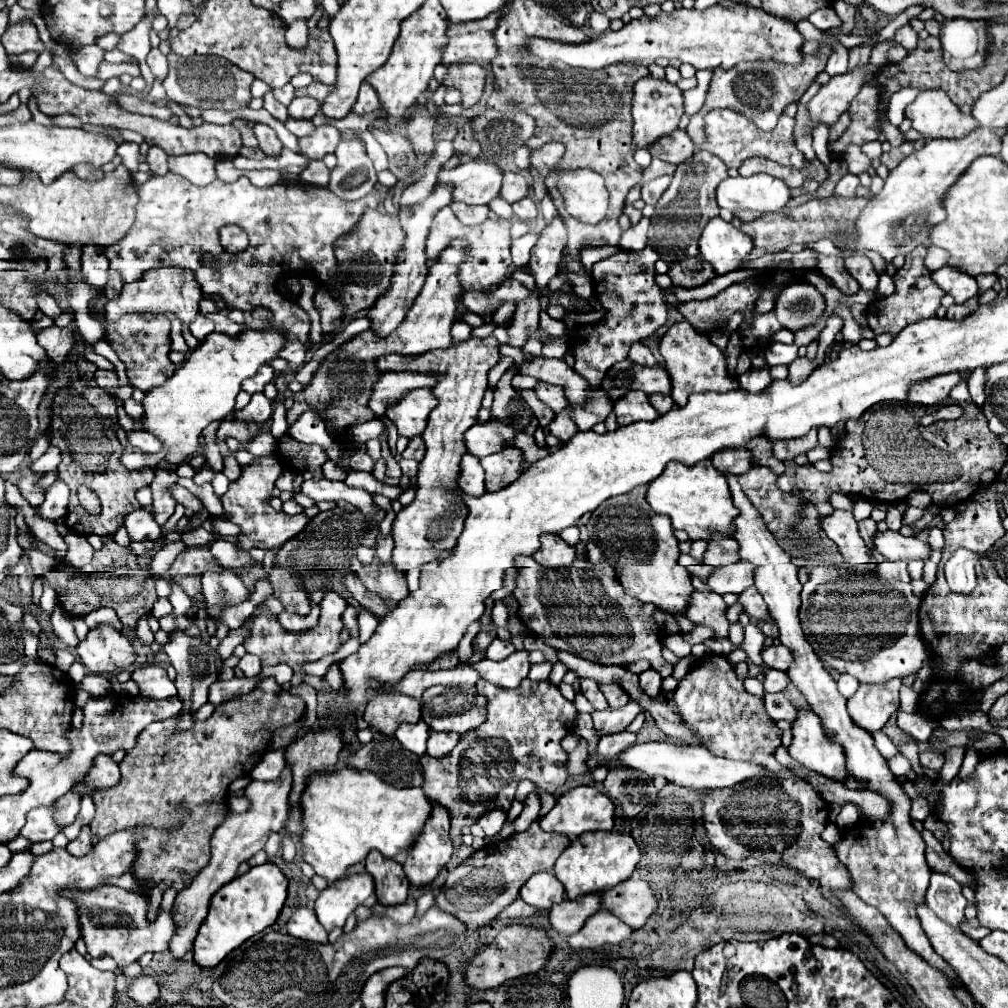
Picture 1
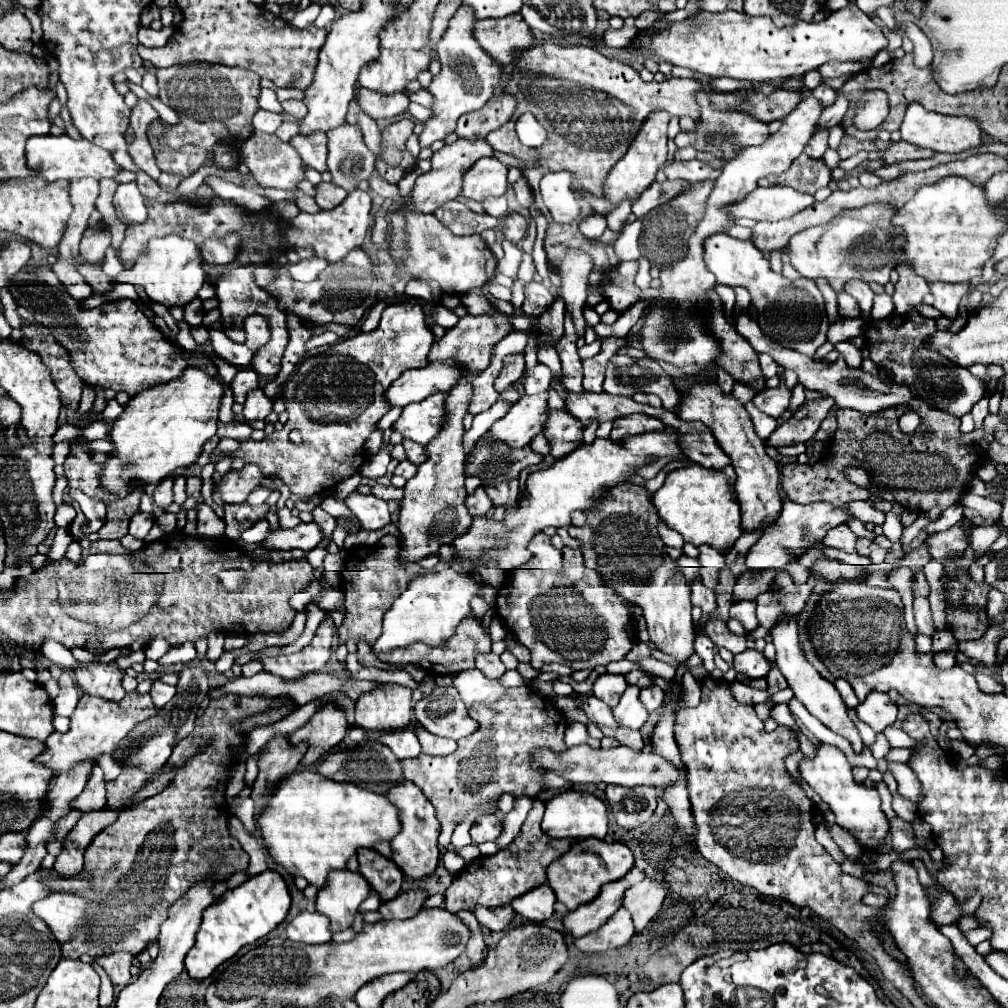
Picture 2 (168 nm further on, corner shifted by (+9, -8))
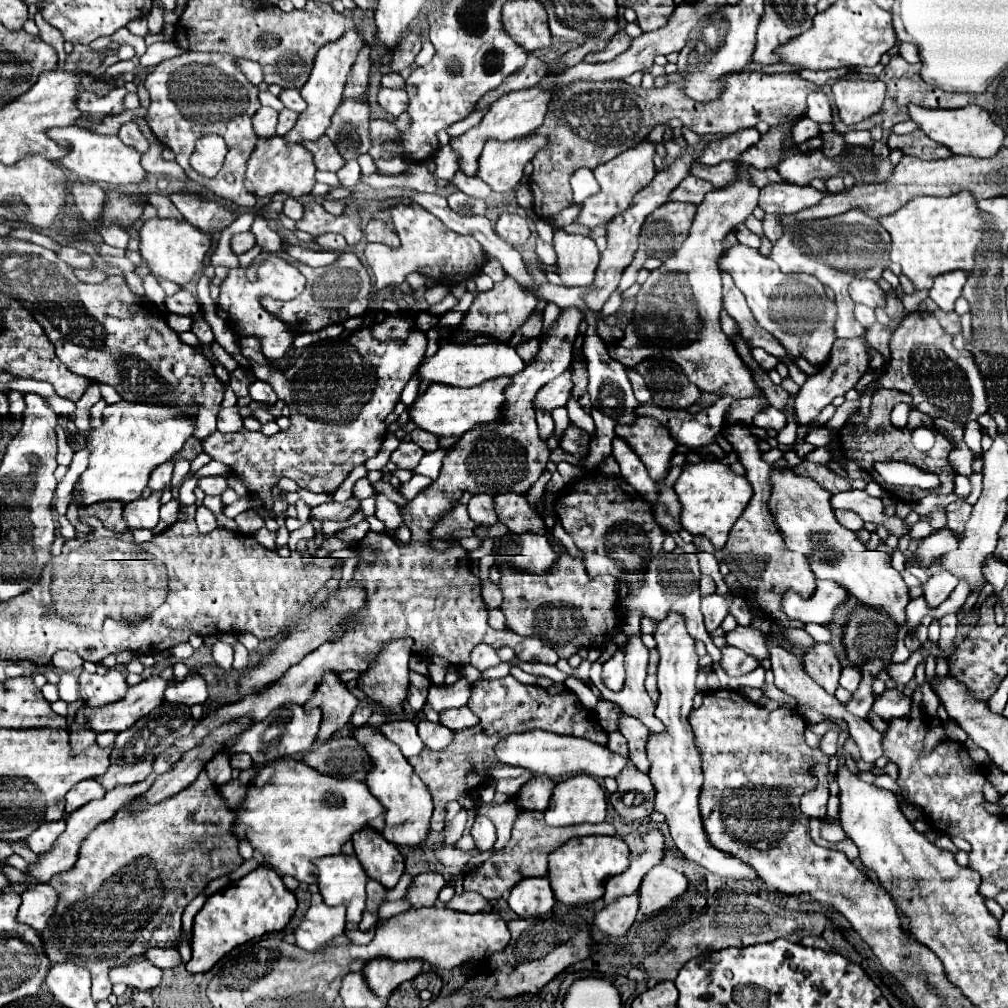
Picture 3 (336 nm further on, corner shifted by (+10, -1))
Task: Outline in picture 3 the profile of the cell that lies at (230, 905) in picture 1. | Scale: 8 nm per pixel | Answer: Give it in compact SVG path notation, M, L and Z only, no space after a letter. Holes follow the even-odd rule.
M257 867L237 883L211 895L203 909L195 915L193 925L193 957L185 965L189 973L207 973L231 949L261 937L265 933L283 931L297 911L295 895L283 885L281 877L271 867Z

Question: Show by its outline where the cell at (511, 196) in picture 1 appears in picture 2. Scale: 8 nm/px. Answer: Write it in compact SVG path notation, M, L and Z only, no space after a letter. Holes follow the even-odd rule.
M498 196L488 198L488 202L482 202L482 206L490 216L496 216L498 220L508 216L508 204L506 204L506 196Z

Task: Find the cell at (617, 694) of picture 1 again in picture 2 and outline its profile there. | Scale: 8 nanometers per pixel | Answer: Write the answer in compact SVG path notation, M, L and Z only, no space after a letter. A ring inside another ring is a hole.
M602 674L592 688L592 694L602 700L604 704L608 704L610 708L614 708L620 700L620 696L624 694L624 690L628 688L626 680L622 674Z

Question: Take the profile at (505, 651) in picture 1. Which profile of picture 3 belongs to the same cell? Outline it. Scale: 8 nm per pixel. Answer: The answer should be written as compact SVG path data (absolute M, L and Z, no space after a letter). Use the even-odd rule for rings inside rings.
M479 645L475 647L475 651L471 651L471 661L469 665L473 665L475 669L479 671L485 671L493 665L499 665L499 657L497 657L497 651L493 647L487 647L487 645Z

